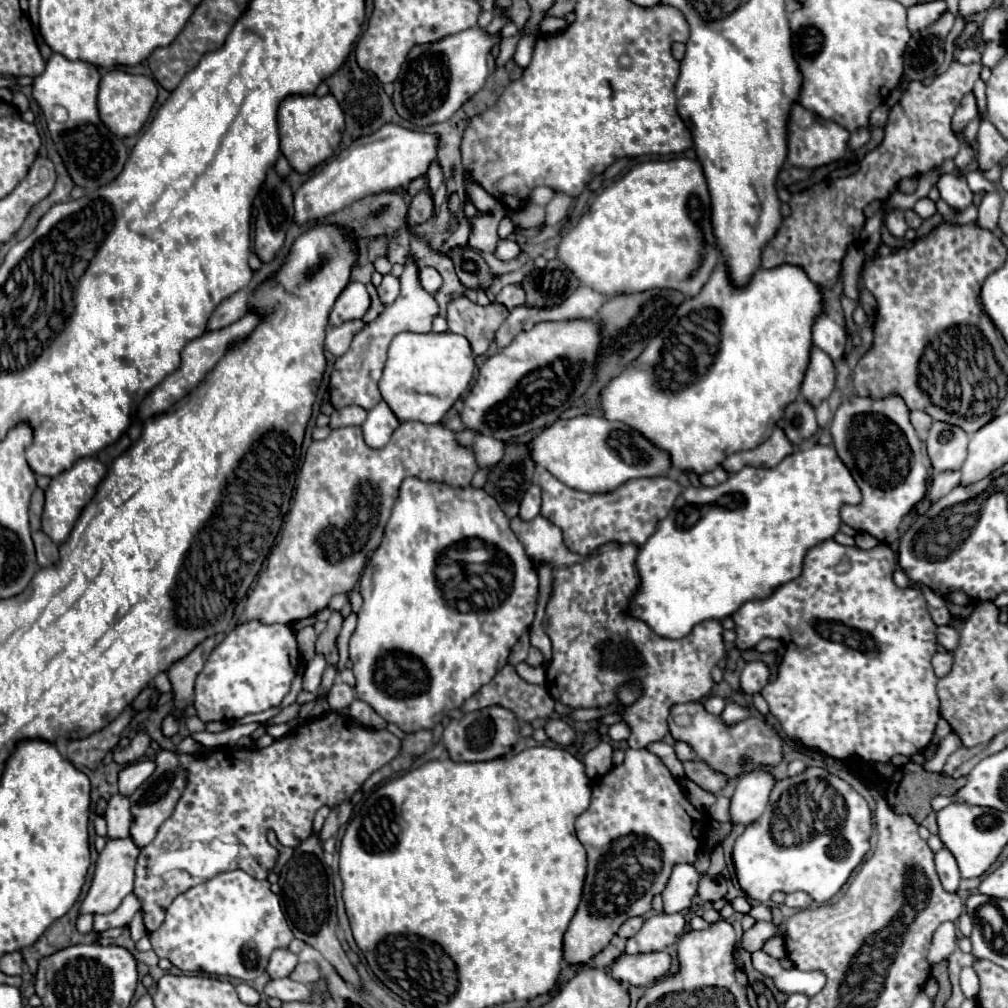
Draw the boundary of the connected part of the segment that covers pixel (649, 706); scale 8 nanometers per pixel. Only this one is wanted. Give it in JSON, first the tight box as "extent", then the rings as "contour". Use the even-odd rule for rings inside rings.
{"extent":[511,515,725,749],"contour":[[[543,515],[535,517],[535,521],[523,521],[521,517],[511,519],[511,529],[523,543],[527,555],[533,561],[549,561],[553,565],[553,597],[547,603],[545,609],[545,619],[543,619],[543,629],[549,635],[553,643],[553,659],[547,667],[547,681],[545,687],[563,705],[569,705],[573,709],[591,709],[591,707],[611,707],[617,705],[621,707],[619,715],[621,721],[631,729],[631,735],[627,739],[631,749],[641,749],[647,747],[653,741],[661,741],[667,735],[667,715],[671,705],[677,703],[689,703],[689,701],[699,701],[703,699],[711,687],[711,669],[723,659],[725,649],[723,649],[723,627],[717,619],[707,619],[701,621],[699,625],[693,627],[693,631],[687,637],[681,639],[667,639],[659,637],[645,621],[629,615],[631,601],[641,587],[641,577],[635,567],[635,559],[639,555],[637,545],[621,545],[621,543],[607,543],[599,551],[595,551],[589,557],[581,557],[577,553],[571,553],[561,537],[561,529],[553,525],[549,519]],[[609,619],[625,619],[627,633],[611,633],[607,629]],[[631,681],[639,683],[639,699],[635,703],[623,705],[619,699],[619,689],[623,685],[631,685]]]}

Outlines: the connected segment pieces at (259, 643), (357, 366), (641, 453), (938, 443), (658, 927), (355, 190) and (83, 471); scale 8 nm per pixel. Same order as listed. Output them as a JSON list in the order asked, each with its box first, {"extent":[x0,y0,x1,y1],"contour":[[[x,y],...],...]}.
[{"extent":[193,621,299,721],"contour":[[[261,621],[237,623],[231,633],[209,655],[195,681],[193,707],[197,717],[209,721],[233,721],[249,713],[263,713],[279,707],[297,675],[299,649],[295,633],[287,625],[267,625]]]},{"extent":[329,255,439,411],"contour":[[[409,255],[405,263],[405,271],[399,277],[401,279],[401,295],[395,299],[395,303],[387,305],[385,311],[371,323],[363,327],[363,331],[355,337],[351,349],[337,357],[331,377],[329,377],[329,401],[335,409],[347,407],[347,405],[359,405],[365,411],[373,409],[381,401],[381,393],[377,389],[377,381],[381,377],[385,359],[387,359],[387,347],[391,339],[401,331],[413,331],[413,333],[429,333],[433,317],[439,313],[437,301],[433,295],[429,295],[417,279],[417,265],[413,257]]]},{"extent":[527,415,669,493],"contour":[[[581,415],[573,419],[557,419],[535,435],[527,449],[535,457],[535,465],[547,469],[553,477],[571,489],[587,493],[605,493],[621,483],[637,477],[659,477],[669,473],[669,455],[653,447],[631,427],[619,421],[607,421],[599,415]]]},{"extent":[925,421,969,471],"contour":[[[933,421],[929,429],[929,437],[925,441],[933,469],[935,471],[961,469],[967,457],[967,441],[969,435],[963,433],[963,429],[959,429],[957,425]]]},{"extent":[627,913,685,953],"contour":[[[659,913],[649,917],[637,935],[627,939],[627,953],[649,953],[663,951],[673,945],[677,937],[683,933],[685,919],[683,913]]]},{"extent":[295,125,437,223],"contour":[[[383,125],[377,133],[361,137],[343,149],[333,161],[329,161],[319,175],[313,175],[295,193],[295,223],[323,219],[355,201],[375,195],[379,191],[393,191],[409,185],[419,175],[425,175],[431,161],[437,155],[437,137],[421,131],[409,131],[399,125]]]},{"extent":[41,457,107,543],"contour":[[[87,457],[87,459],[79,459],[71,469],[67,469],[67,471],[59,473],[59,477],[51,479],[49,487],[45,489],[45,509],[43,509],[43,519],[41,521],[43,521],[43,531],[55,543],[63,543],[69,537],[81,509],[95,495],[95,489],[99,487],[99,481],[103,481],[103,473],[107,473],[107,467],[101,461]]]}]

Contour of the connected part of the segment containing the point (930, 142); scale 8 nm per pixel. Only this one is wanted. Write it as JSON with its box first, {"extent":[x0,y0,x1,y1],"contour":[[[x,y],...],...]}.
{"extent":[761,61,982,287],"contour":[[[953,61],[929,87],[919,81],[911,81],[901,101],[889,113],[881,145],[863,157],[857,173],[843,179],[821,181],[791,197],[791,215],[783,221],[775,239],[765,247],[761,267],[775,269],[775,265],[795,265],[801,267],[815,285],[833,287],[847,247],[859,241],[859,233],[865,223],[865,205],[875,199],[885,199],[903,177],[921,175],[941,165],[947,157],[955,157],[959,141],[951,131],[951,115],[961,99],[973,91],[981,69],[982,64],[979,63],[965,67]]]}

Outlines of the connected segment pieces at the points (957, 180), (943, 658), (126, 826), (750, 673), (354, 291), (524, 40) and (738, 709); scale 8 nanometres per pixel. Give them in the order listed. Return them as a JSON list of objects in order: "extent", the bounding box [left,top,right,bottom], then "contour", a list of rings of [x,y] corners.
[{"extent":[937,173,973,209],"contour":[[[945,173],[941,175],[941,179],[937,181],[937,189],[941,193],[941,199],[953,207],[953,209],[967,209],[973,201],[973,193],[965,181],[965,177],[959,177],[955,173]]]},{"extent":[933,651,953,677],"contour":[[[943,651],[943,653],[937,653],[935,657],[933,657],[933,669],[935,669],[935,675],[937,677],[945,677],[949,671],[951,671],[951,665],[953,665],[953,655],[951,653],[947,653],[947,651]]]},{"extent":[105,793,131,839],"contour":[[[115,793],[109,799],[105,819],[107,819],[107,837],[109,839],[127,837],[129,829],[131,829],[131,799],[121,793]]]},{"extent":[739,661,769,695],"contour":[[[755,661],[755,663],[747,663],[745,669],[741,671],[739,687],[743,693],[755,695],[767,685],[767,681],[769,681],[769,667],[761,661]]]},{"extent":[329,283,369,327],"contour":[[[349,283],[341,295],[337,297],[331,313],[329,313],[329,327],[343,325],[351,319],[363,319],[369,309],[369,293],[363,283]]]},{"extent":[513,35,537,67],"contour":[[[523,35],[519,41],[517,41],[517,47],[515,47],[515,53],[513,53],[513,63],[519,65],[519,67],[527,67],[531,63],[531,55],[533,55],[533,47],[535,47],[535,41],[537,41],[537,35]]]},{"extent":[721,703,747,725],"contour":[[[727,703],[727,707],[725,707],[725,711],[721,713],[721,719],[727,723],[727,725],[733,725],[733,723],[737,723],[737,721],[743,721],[745,717],[747,717],[747,709],[745,707],[741,707],[741,705],[737,705],[737,703]]]}]

